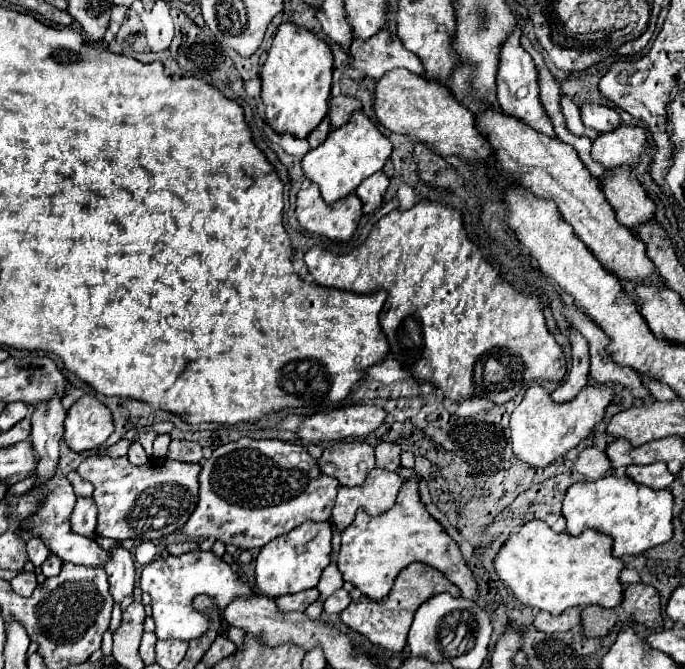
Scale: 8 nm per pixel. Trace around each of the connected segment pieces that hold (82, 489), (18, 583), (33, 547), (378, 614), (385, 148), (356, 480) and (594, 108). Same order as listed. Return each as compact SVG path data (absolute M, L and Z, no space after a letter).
M71 472L67 478L73 482L73 488L75 488L75 494L77 494L77 496L91 498L91 494L93 494L93 484L91 484L91 482L85 482L85 480L79 478L75 472Z
M19 572L13 580L11 580L11 588L15 594L19 596L31 596L33 590L37 586L37 578L33 572Z
M31 538L27 541L27 554L34 566L40 567L49 556L49 550L39 538Z
M413 562L409 564L405 570L401 570L401 574L397 576L389 596L385 600L371 600L367 596L361 596L359 600L353 600L343 612L341 612L341 620L355 632L367 636L373 644L379 644L385 650L391 652L401 652L407 644L407 634L415 616L415 608L421 606L425 600L429 600L435 594L441 592L449 592L451 596L461 596L461 590L449 582L439 570L421 564L421 562Z
M359 110L353 112L351 120L345 126L331 130L321 146L305 154L303 172L311 182L319 186L323 200L327 204L333 204L335 200L351 194L365 178L379 172L385 166L389 154L391 154L389 138L383 136L379 128Z
M333 442L319 458L319 468L321 472L335 476L341 486L361 486L367 474L375 468L375 452L365 442Z
M585 102L581 106L581 120L585 126L595 128L597 132L609 132L621 124L619 114L613 108L593 102Z

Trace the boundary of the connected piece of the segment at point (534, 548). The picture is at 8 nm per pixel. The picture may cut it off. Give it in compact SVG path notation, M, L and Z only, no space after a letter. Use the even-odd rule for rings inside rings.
M533 520L533 524L525 524L509 536L495 556L495 570L519 602L547 610L553 616L559 616L571 606L599 604L603 608L615 608L623 602L619 574L625 564L611 554L611 548L613 540L597 530L585 530L579 536L557 534L547 524L541 524L541 520Z

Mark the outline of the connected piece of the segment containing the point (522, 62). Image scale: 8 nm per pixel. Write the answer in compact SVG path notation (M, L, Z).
M517 28L517 32L513 32L501 48L501 62L499 62L499 76L497 76L497 98L501 104L501 112L507 116L513 116L513 118L519 118L521 122L531 126L533 130L553 138L555 136L553 124L551 124L551 120L549 120L549 116L539 100L537 66L535 66L533 58L521 48L519 36L521 36L521 30Z

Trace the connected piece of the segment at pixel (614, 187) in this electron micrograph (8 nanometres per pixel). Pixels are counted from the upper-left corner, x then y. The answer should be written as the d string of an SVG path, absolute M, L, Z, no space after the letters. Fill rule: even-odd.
M609 168L599 178L601 190L609 204L617 210L617 220L623 226L633 228L635 222L653 220L655 216L655 204L647 196L647 192L641 188L631 168Z

